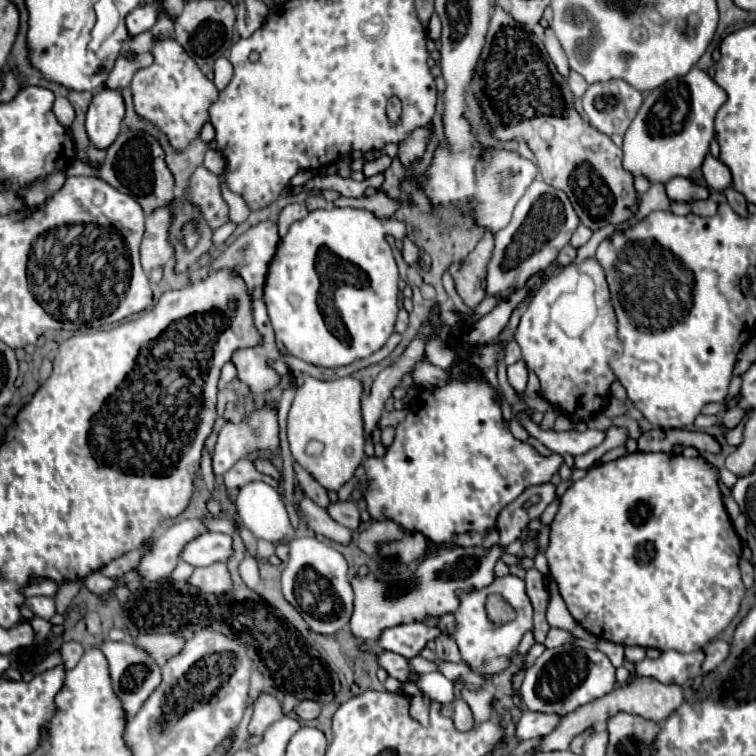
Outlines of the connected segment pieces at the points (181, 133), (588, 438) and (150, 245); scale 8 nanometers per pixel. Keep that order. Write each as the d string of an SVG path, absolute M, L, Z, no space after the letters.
M158 40L152 48L152 56L154 62L146 68L138 68L130 84L134 110L140 118L158 126L176 152L182 152L200 136L202 126L210 118L208 108L218 98L218 90L176 40Z
M522 414L522 418L524 418L524 428L530 432L530 436L540 440L544 446L548 446L556 454L580 456L580 454L586 454L588 450L600 446L604 440L604 434L600 430L586 430L586 432L574 432L574 430L554 432L554 430L548 430L548 432L544 432L526 414Z
M164 206L164 210L154 210L146 218L146 230L140 244L144 272L164 266L166 262L172 260L174 250L168 244L168 226L170 226L170 206Z

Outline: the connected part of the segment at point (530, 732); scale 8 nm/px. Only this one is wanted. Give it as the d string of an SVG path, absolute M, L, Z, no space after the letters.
M526 710L522 714L522 718L518 720L514 734L520 742L540 738L540 736L552 732L558 722L560 722L560 718L552 718L552 714L532 714Z

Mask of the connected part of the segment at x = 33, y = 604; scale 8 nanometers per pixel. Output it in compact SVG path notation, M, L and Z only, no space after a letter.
M32 596L32 598L26 598L24 602L36 616L44 618L44 620L50 620L54 614L56 614L56 608L54 608L54 598L50 596Z

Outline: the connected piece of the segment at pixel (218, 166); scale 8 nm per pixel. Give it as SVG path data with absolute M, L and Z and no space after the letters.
M210 148L210 150L206 152L204 166L206 166L210 172L222 176L222 174L224 174L224 168L226 168L226 160L224 160L224 156L222 156L218 150L212 150L212 148Z

